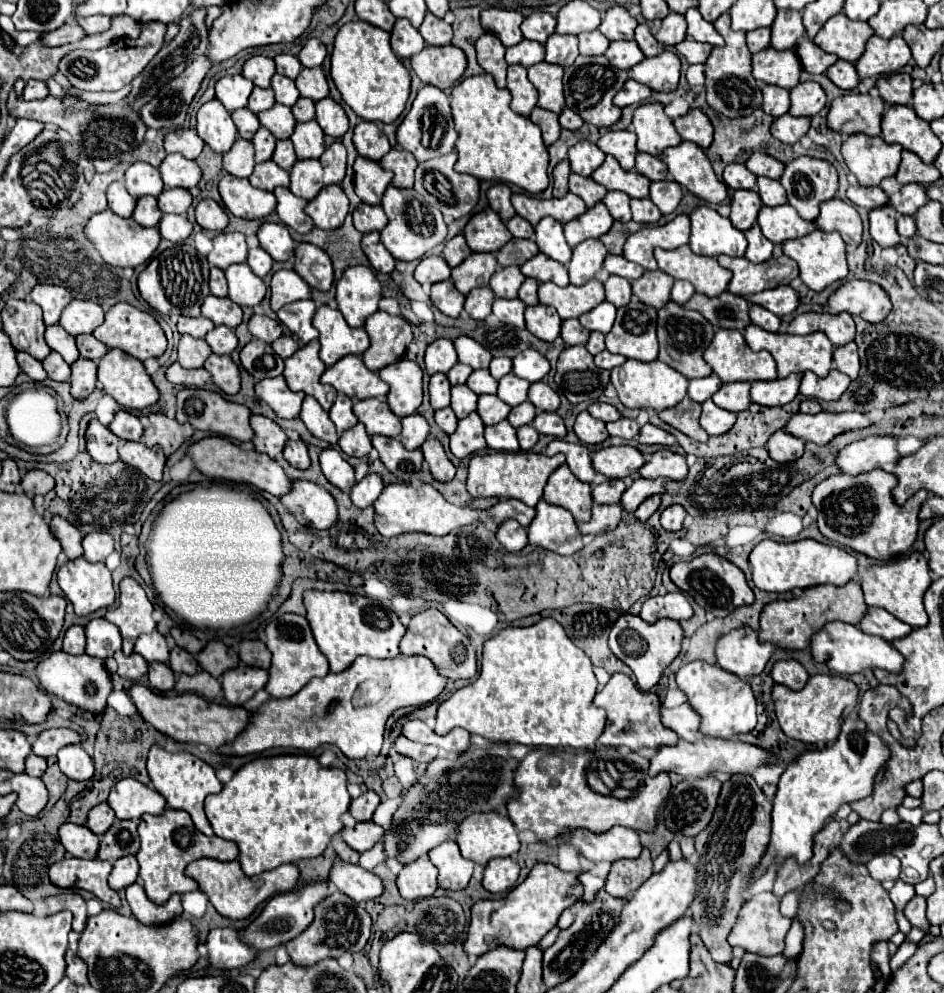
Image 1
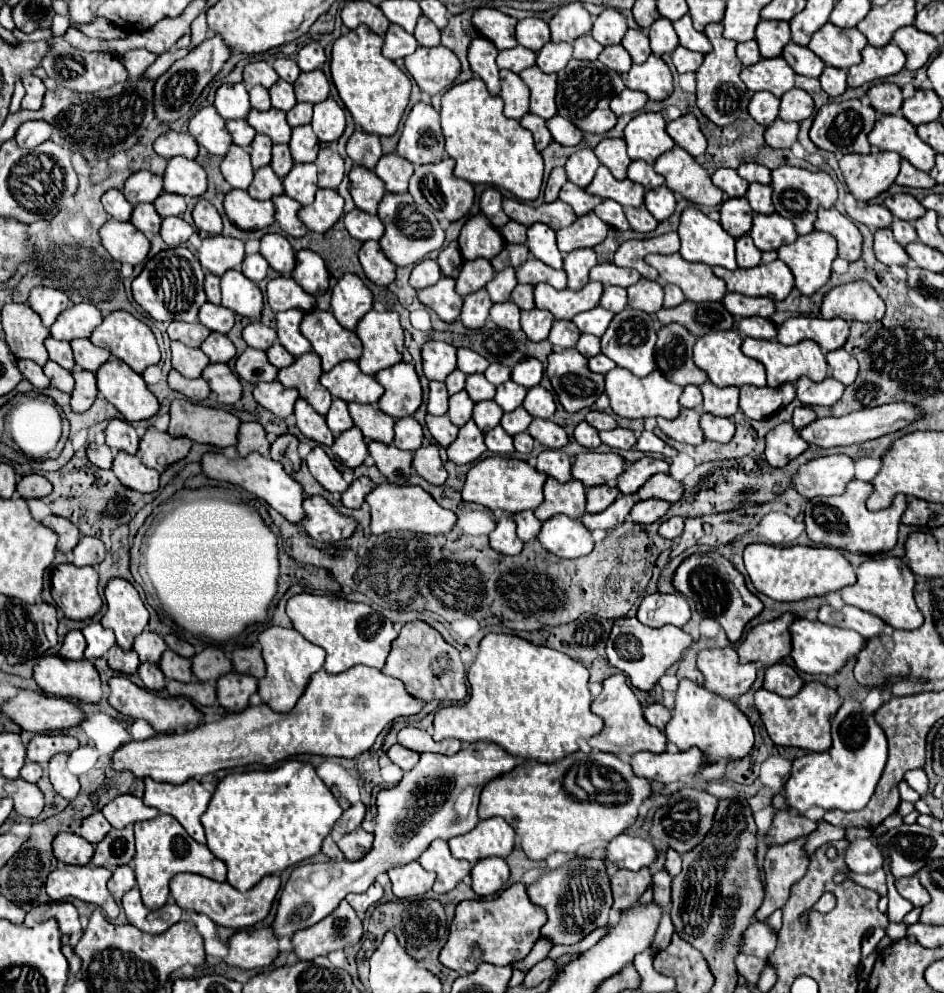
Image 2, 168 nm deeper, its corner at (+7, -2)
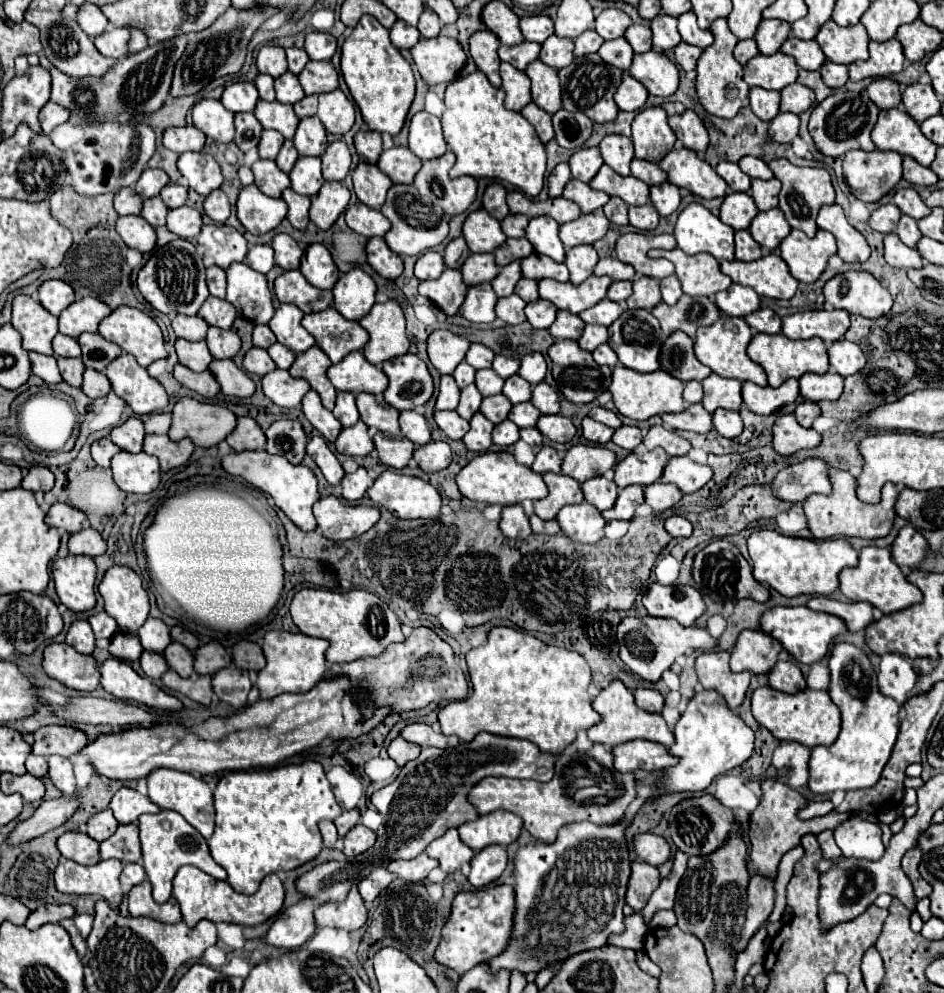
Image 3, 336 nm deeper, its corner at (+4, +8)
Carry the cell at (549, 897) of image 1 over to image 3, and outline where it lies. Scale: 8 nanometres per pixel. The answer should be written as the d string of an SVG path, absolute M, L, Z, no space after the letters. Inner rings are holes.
M498 885L470 893L458 893L452 903L448 923L442 929L442 939L434 953L434 959L464 975L474 965L486 963L492 957L504 953L512 941L516 915L514 911L516 911L516 893L512 885Z

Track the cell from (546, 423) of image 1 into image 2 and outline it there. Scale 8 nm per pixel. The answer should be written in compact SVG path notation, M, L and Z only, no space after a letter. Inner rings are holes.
M533 419L533 423L529 425L529 435L549 449L561 449L569 441L563 427L547 419Z

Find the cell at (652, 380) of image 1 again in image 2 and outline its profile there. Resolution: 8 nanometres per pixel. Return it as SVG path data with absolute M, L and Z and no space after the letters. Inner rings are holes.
M615 367L605 375L605 393L611 401L611 409L619 417L627 419L647 419L647 417L665 417L665 419L675 419L681 411L679 407L679 397L681 397L683 387L671 383L665 379L659 371L653 371L647 377L635 377L631 371L623 367Z

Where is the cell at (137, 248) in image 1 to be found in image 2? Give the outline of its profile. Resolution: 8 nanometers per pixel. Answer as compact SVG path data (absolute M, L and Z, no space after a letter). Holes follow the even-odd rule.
M109 219L101 231L103 247L109 251L109 255L115 261L137 265L141 263L149 253L149 239L133 227L133 223L121 223L117 219Z

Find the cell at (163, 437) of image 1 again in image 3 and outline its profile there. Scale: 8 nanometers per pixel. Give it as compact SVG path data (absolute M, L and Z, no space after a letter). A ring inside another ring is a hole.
M146 435L144 439L144 451L160 459L162 471L170 471L174 467L184 465L190 459L194 447L196 445L190 439L170 441L168 435Z

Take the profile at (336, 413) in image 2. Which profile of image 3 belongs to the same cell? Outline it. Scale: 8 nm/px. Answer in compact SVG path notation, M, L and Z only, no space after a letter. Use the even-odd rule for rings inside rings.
M338 391L338 399L336 399L332 413L344 427L350 427L350 425L358 423L358 419L360 419L356 403L354 403L354 395L346 393L346 391Z

